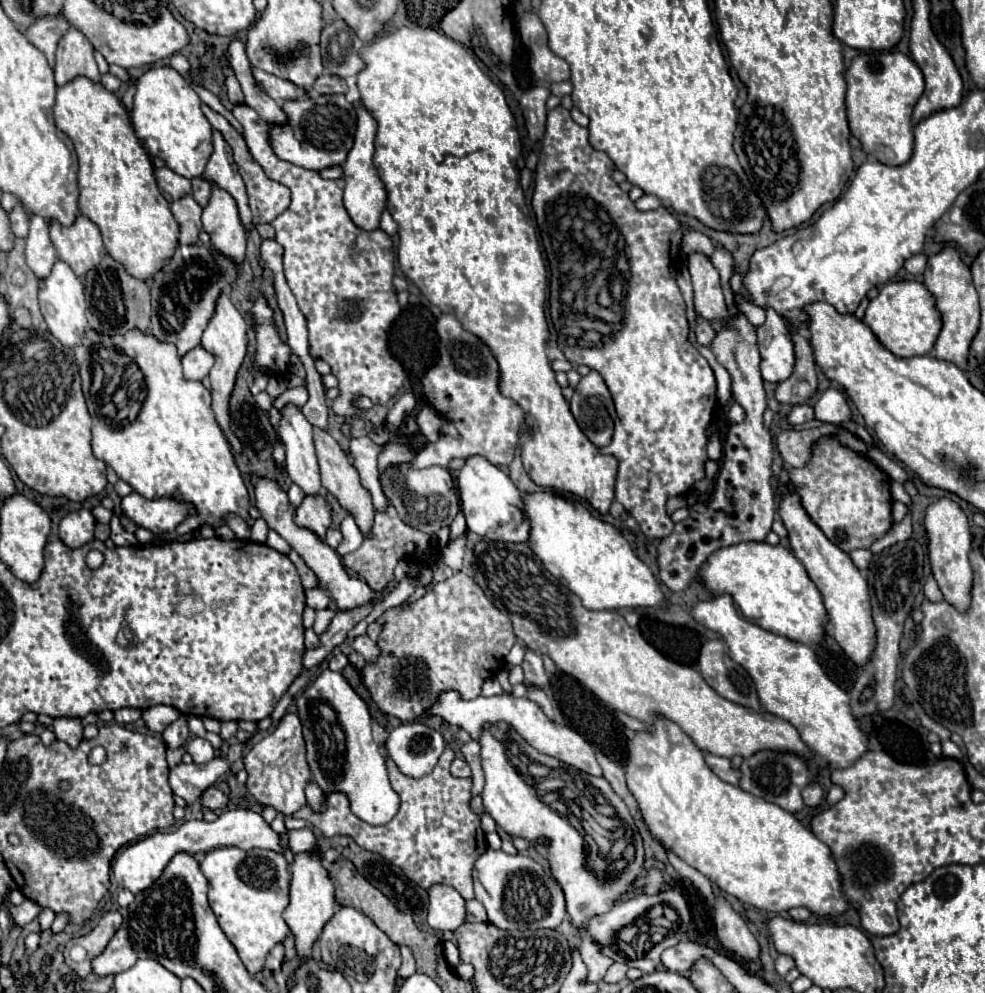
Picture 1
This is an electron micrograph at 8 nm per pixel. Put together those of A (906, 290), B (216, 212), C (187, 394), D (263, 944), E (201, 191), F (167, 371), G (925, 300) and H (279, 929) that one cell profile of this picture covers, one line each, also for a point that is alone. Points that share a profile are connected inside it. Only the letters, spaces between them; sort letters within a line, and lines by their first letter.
A G
B
C F
D H
E

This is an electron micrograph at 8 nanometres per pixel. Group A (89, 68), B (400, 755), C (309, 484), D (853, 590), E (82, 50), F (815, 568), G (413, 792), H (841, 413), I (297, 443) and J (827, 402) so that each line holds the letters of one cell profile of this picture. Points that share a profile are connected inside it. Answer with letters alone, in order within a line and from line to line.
A E
B
C I
D F
G
H J

